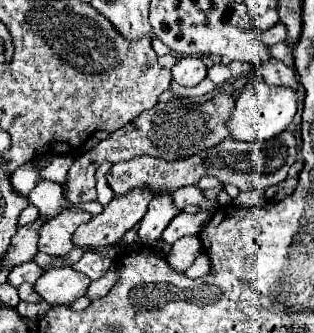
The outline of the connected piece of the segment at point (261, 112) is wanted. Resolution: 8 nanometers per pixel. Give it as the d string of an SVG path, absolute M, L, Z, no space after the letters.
M252 81L240 91L226 127L232 139L236 141L268 141L290 125L296 113L296 105L298 105L298 97L292 89L272 87L266 85L264 81Z

